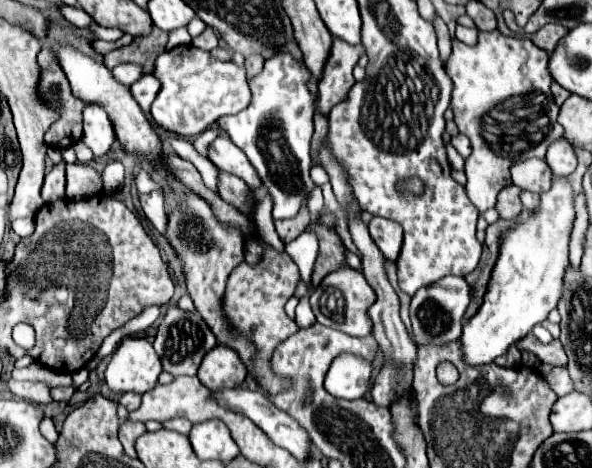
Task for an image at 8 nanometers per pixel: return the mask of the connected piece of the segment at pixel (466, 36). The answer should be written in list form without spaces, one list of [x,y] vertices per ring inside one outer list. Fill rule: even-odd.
[[[458,25],[456,27],[456,39],[460,39],[462,43],[466,43],[466,45],[475,45],[478,40],[479,30],[476,27],[468,28],[462,27],[462,25]]]

